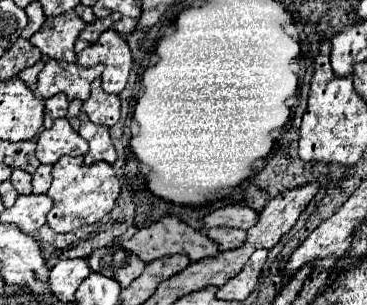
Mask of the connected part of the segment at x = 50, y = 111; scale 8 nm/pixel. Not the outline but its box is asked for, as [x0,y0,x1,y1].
[43,94,69,128]

